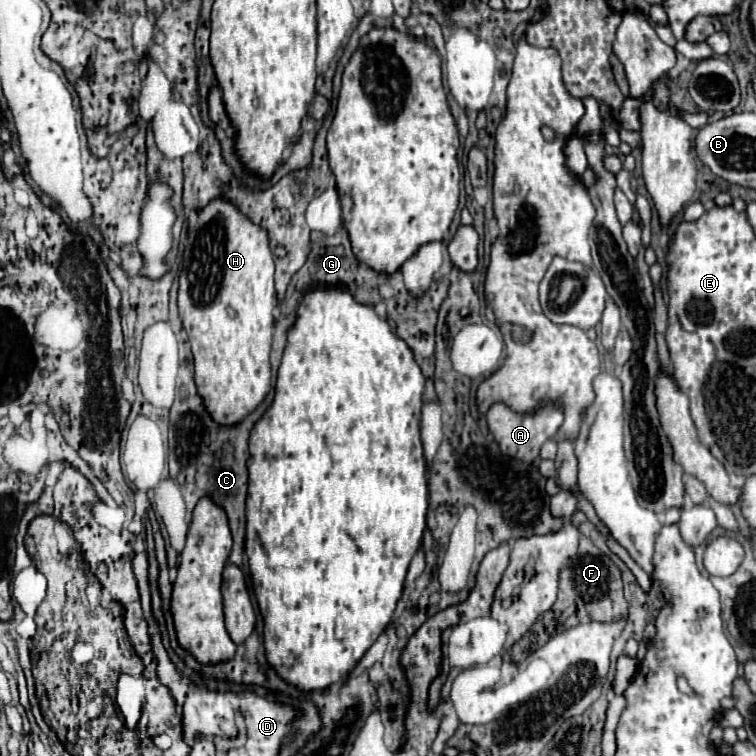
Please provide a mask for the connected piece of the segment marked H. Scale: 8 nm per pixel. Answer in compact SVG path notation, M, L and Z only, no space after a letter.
M223 197L213 199L205 209L199 211L195 227L191 229L189 237L187 237L187 251L183 255L183 271L179 277L179 319L183 323L183 329L187 331L189 343L191 343L191 351L193 351L193 359L195 359L195 385L197 385L197 393L203 399L203 405L207 409L207 413L213 417L215 423L227 427L227 425L237 425L239 421L243 421L249 413L253 413L263 399L267 397L269 389L271 389L271 365L269 365L269 351L271 351L271 339L273 339L273 307L275 307L275 283L273 283L273 273L275 273L275 263L273 263L273 255L269 249L269 237L267 233L253 225L243 213L239 213L237 207L233 207L231 203L227 203Z

